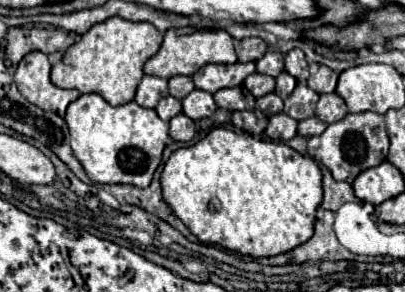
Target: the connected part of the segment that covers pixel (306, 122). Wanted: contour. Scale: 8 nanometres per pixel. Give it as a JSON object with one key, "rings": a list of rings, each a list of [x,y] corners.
{"rings":[[[309,117],[309,119],[303,119],[299,123],[299,135],[303,137],[313,137],[313,135],[321,135],[325,131],[327,123],[323,123],[319,117]]]}

